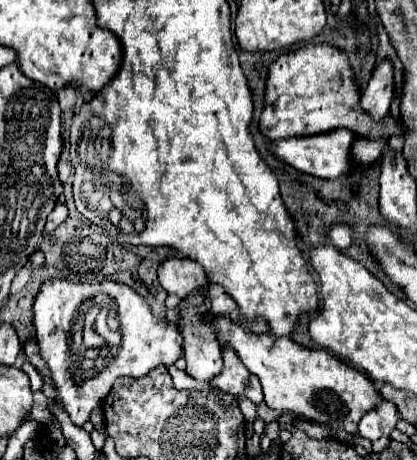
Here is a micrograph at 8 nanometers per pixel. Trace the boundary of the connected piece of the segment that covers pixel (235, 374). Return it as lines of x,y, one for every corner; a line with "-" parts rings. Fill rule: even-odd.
222,346
222,360
224,360
224,368
212,380
212,386
216,386
222,392
228,392
232,396
242,394
248,400
252,400
254,404
260,404
264,400
264,394
262,394
258,376
250,374
246,370
246,366
238,360
238,354
228,346

